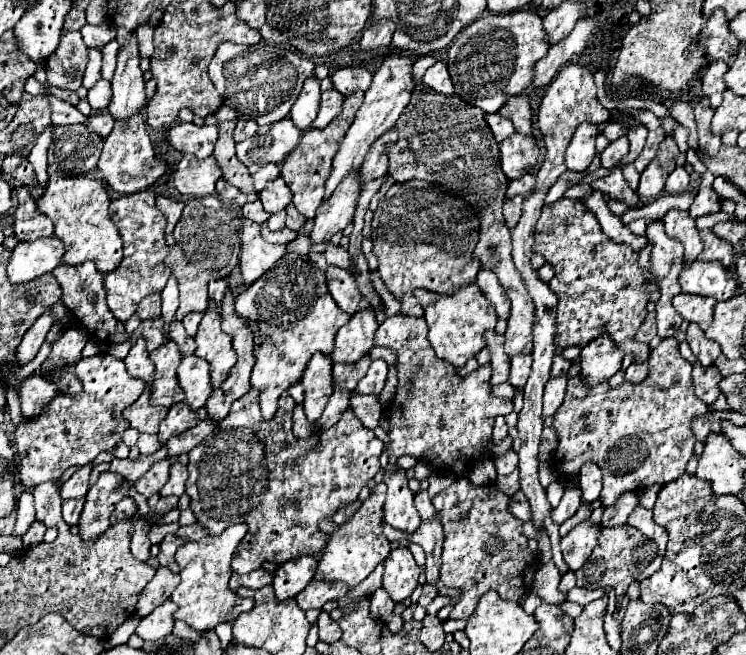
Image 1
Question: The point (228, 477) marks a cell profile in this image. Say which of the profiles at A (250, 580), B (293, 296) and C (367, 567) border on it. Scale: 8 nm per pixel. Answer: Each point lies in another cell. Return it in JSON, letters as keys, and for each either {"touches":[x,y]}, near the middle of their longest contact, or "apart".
{"A":{"touches":[246,572]},"B":{"touches":[260,406]},"C":{"touches":[325,545]}}

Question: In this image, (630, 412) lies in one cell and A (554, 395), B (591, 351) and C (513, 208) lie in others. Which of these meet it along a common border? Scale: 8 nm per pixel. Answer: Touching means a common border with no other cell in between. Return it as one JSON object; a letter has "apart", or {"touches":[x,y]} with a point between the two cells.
{"A":{"touches":[563,397]},"B":{"touches":[589,386]},"C":"apart"}

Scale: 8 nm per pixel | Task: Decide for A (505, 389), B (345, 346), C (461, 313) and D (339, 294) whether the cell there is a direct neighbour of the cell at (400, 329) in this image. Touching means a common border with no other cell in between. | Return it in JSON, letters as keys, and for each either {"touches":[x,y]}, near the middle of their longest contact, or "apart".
{"A":{"touches":[498,396]},"B":{"touches":[374,334]},"C":{"touches":[433,348]},"D":"apart"}

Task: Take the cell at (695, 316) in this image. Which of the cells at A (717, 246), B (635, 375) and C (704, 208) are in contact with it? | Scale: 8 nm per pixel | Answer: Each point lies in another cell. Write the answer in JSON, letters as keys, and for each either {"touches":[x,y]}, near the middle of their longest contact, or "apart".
{"A":"apart","B":"apart","C":"apart"}

